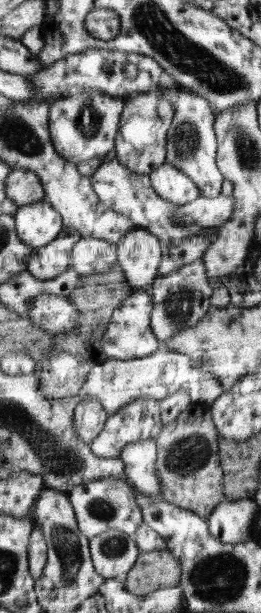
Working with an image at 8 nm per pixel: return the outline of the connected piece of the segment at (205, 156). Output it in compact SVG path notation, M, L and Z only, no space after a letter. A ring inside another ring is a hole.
M164 73L156 87L165 92L165 97L175 105L174 119L167 133L166 163L176 166L188 174L199 186L200 195L216 197L220 195L223 172L218 166L218 136L215 133L215 114L207 98L194 94L189 88L180 86L168 74Z

